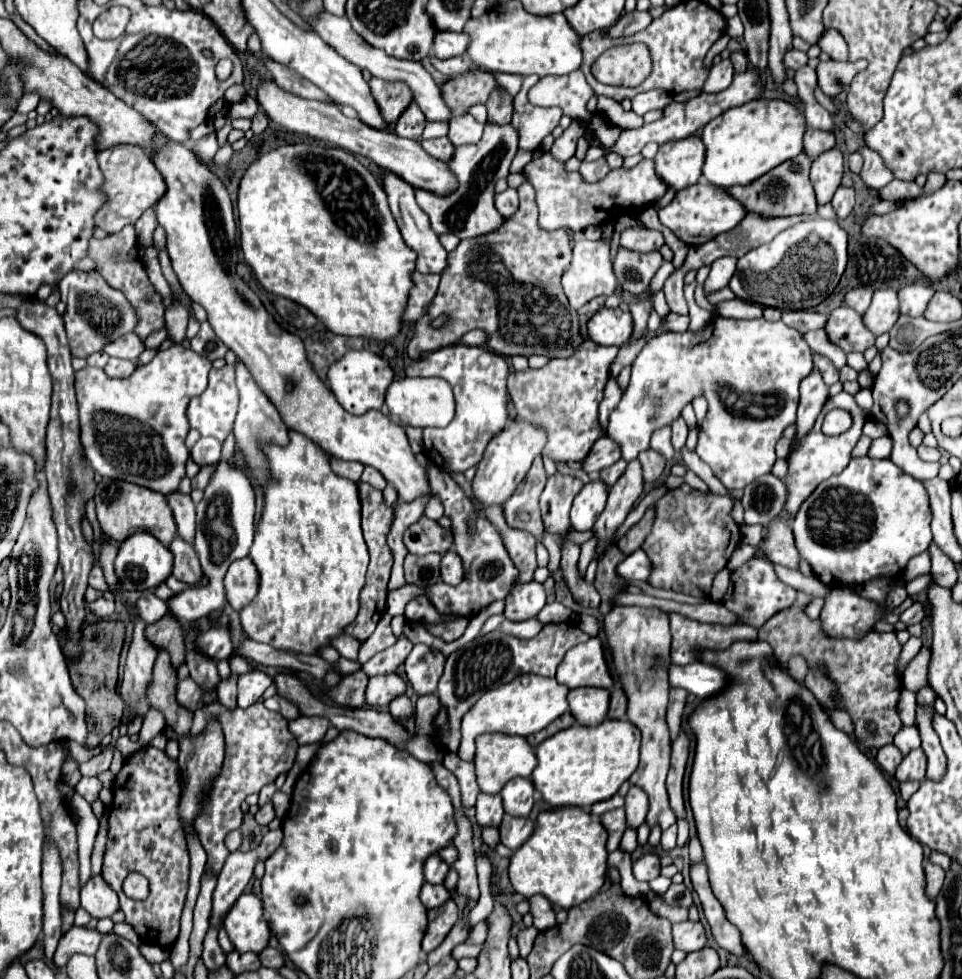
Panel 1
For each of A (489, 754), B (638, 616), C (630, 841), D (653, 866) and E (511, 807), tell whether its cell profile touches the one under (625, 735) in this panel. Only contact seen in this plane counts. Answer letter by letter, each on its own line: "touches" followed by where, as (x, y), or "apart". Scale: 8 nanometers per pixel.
A: touches (537, 762)
B: touches (639, 744)
C: apart
D: apart
E: touches (532, 784)

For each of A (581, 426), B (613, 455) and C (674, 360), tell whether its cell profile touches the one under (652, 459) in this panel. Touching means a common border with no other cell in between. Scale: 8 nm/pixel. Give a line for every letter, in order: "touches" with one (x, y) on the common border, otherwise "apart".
A: apart
B: apart
C: touches (641, 451)

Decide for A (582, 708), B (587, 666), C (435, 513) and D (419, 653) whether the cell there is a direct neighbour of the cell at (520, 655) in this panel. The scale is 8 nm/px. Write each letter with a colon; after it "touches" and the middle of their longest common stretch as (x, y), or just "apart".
A: apart
B: touches (567, 651)
C: apart
D: touches (441, 675)

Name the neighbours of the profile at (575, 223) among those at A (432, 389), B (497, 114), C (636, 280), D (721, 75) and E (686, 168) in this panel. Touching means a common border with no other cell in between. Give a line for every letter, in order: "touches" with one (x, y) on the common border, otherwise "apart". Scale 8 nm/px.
A: apart
B: apart
C: apart
D: apart
E: touches (658, 174)

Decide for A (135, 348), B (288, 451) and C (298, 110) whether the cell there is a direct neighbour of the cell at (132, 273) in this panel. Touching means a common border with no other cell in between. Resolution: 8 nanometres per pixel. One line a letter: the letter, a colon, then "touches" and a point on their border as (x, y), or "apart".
A: touches (138, 336)
B: apart
C: apart

